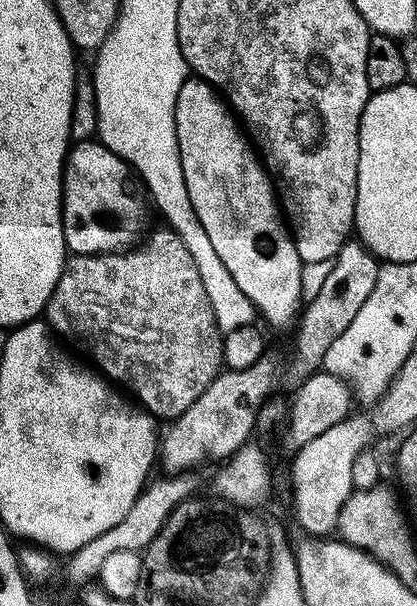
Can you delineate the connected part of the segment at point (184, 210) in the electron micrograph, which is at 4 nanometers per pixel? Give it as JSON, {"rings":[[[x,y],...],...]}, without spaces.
{"rings":[[[114,26],[94,57],[95,125],[99,128],[98,140],[102,141],[106,149],[123,158],[136,174],[139,172],[143,176],[156,207],[167,216],[166,224],[179,234],[185,247],[189,247],[189,255],[193,255],[193,263],[197,263],[197,271],[201,274],[201,283],[205,283],[205,295],[209,295],[209,303],[213,303],[213,313],[220,330],[229,334],[239,327],[255,325],[255,304],[247,298],[245,291],[241,291],[241,287],[237,287],[233,275],[229,275],[225,263],[221,263],[217,251],[213,251],[213,243],[209,243],[209,235],[205,235],[205,227],[201,227],[201,219],[197,219],[197,211],[193,211],[193,203],[189,203],[175,126],[177,95],[189,80],[187,61],[179,46],[178,29],[116,29]]]}

